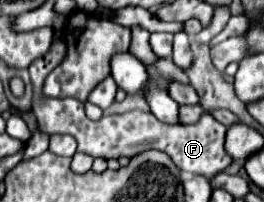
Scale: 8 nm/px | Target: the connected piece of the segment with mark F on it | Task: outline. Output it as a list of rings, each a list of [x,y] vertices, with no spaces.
[[[55,33],[55,41],[51,45],[51,51],[39,61],[33,61],[29,65],[29,75],[31,75],[31,85],[33,85],[33,101],[31,101],[31,111],[37,117],[39,129],[48,135],[52,134],[69,134],[77,139],[77,151],[95,151],[95,157],[115,157],[119,159],[121,155],[133,157],[135,153],[141,153],[143,149],[159,149],[165,151],[173,161],[179,165],[181,171],[191,171],[197,175],[213,177],[219,171],[223,171],[229,163],[231,157],[225,153],[223,143],[225,143],[225,133],[227,127],[221,125],[209,111],[203,113],[203,117],[195,125],[167,125],[161,123],[153,113],[145,111],[129,111],[121,115],[109,115],[101,117],[99,121],[91,121],[85,111],[83,103],[77,99],[51,99],[43,95],[43,81],[45,77],[63,61],[67,51],[63,33]]]

